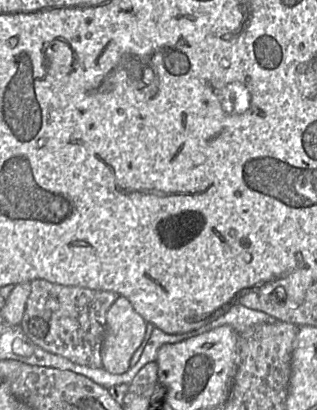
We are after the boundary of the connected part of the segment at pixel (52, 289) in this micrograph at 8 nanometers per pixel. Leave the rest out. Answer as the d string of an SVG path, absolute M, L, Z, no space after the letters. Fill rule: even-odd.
M43 279L30 282L31 291L20 323L28 339L43 350L78 365L101 368L106 313L119 294L113 291L66 286Z

